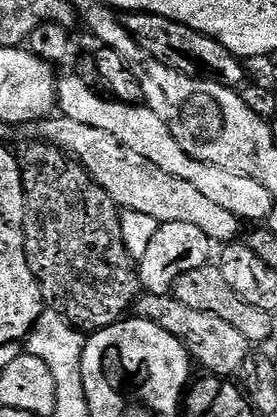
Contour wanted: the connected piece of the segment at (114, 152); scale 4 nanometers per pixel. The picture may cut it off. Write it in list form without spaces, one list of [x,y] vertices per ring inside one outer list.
[[[63,114],[53,115],[51,118],[37,120],[35,139],[37,141],[52,144],[55,148],[62,148],[71,154],[84,169],[114,198],[114,202],[121,209],[137,212],[138,214],[150,214],[158,223],[190,222],[190,226],[198,226],[208,235],[213,242],[232,242],[242,227],[239,216],[230,214],[223,206],[217,206],[202,190],[198,190],[196,184],[186,182],[174,174],[166,174],[150,158],[138,154],[138,150],[130,150],[114,134],[106,130],[98,130],[94,126],[86,126],[86,122],[76,122],[74,118]]]

